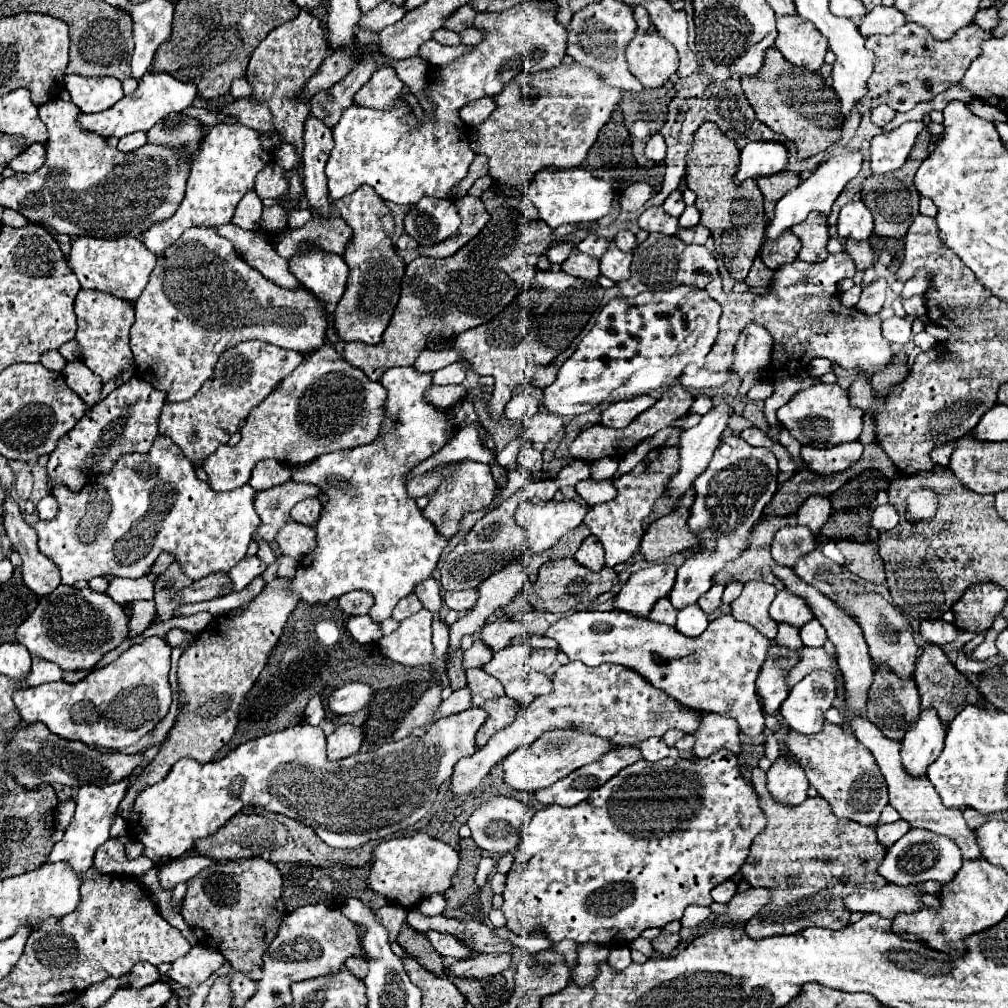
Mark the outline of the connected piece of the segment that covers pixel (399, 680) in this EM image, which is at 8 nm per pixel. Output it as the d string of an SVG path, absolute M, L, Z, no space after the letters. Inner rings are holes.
M330 600L326 604L306 604L300 602L294 612L288 616L288 622L284 626L284 632L278 640L278 644L272 648L270 658L260 672L256 684L246 696L246 702L242 706L242 716L240 716L240 726L236 728L234 738L230 744L226 744L214 760L224 758L228 752L232 752L236 746L242 742L248 742L250 738L258 738L268 732L284 730L288 726L300 724L304 720L304 708L308 700L316 694L322 694L324 690L334 690L340 688L342 684L348 682L366 682L370 684L376 692L386 690L386 688L400 688L410 682L428 682L432 678L432 668L430 666L418 666L418 668L406 668L400 664L394 664L390 658L386 658L376 644L360 644L356 642L350 632L344 628L344 622L350 616L346 616L338 608L338 600ZM322 618L330 618L338 624L342 636L334 646L324 646L316 638L314 626Z

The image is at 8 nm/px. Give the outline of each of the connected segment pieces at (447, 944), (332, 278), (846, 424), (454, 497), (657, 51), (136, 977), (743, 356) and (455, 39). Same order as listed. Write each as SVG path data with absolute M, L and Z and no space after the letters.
M426 932L426 938L432 942L434 950L444 956L444 958L454 958L454 960L462 960L462 958L474 958L476 954L472 950L468 950L464 944L460 944L454 936L450 934L442 934L442 932Z
M300 248L298 256L290 260L290 270L302 286L314 292L324 304L336 306L346 290L348 264L338 254Z
M816 384L804 392L798 392L778 410L778 420L786 426L786 430L802 444L814 448L832 448L844 442L858 440L862 432L862 416L864 412L850 406L848 392L838 384Z
M472 460L450 464L446 468L446 474L450 474L450 478L446 478L446 482L436 490L434 498L424 508L424 516L434 524L434 528L438 528L438 532L446 540L450 540L460 530L460 518L464 514L474 512L474 510L480 510L480 508L488 506L494 500L496 482L492 478L492 472L490 472L489 466L472 462Z
M646 34L646 48L630 48L626 58L644 88L660 88L678 70L678 52L660 34Z
M138 962L134 966L134 970L130 972L130 976L126 978L126 984L130 988L144 988L144 986L150 986L158 980L160 980L160 972L156 966L149 962Z
M750 324L738 344L736 344L736 356L734 356L734 364L736 364L736 374L740 378L744 376L754 376L760 378L768 366L772 354L772 338L766 332L766 328L758 326L758 324Z
M440 28L434 32L434 40L444 44L444 46L458 46L460 44L460 34L452 32L452 30L446 30L446 28Z

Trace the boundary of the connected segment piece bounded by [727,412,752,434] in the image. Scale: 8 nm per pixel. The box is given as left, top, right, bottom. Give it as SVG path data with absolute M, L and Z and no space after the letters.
M732 412L732 414L730 414L730 418L728 418L727 426L732 430L732 432L734 432L734 434L740 434L744 428L750 428L750 426L752 426L752 422Z

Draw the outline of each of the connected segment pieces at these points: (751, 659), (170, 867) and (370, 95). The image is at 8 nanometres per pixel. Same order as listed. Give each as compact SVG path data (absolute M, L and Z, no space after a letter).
M618 610L574 612L550 624L546 636L554 638L570 660L580 660L586 666L614 662L630 668L652 686L676 698L682 706L734 718L740 730L750 738L756 738L764 732L764 712L754 682L766 660L770 644L793 650L803 646L799 629L786 623L778 624L778 633L771 640L750 624L734 620L730 614L710 622L702 636L688 638L680 636L680 632L672 626L658 624L648 618L634 618L632 614Z
M188 856L188 858L178 858L172 860L166 866L160 866L160 882L168 888L174 888L180 882L190 880L194 874L198 874L202 868L216 864L216 860L206 858L206 856Z
M382 66L374 72L368 84L356 92L354 102L364 108L392 108L394 100L400 100L404 82L396 76L394 68Z

